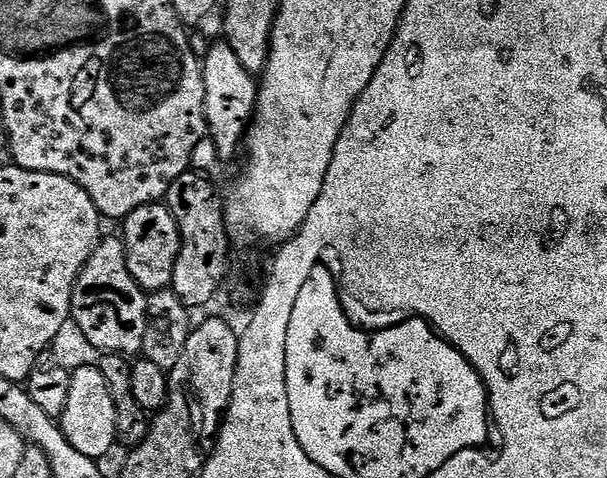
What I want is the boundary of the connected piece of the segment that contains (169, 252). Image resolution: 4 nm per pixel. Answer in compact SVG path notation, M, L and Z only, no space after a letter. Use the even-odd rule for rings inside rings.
M156 203L137 207L137 211L123 218L121 228L129 275L137 279L144 291L166 290L173 279L173 267L181 251L181 231L177 227L177 219L173 219L166 204Z

